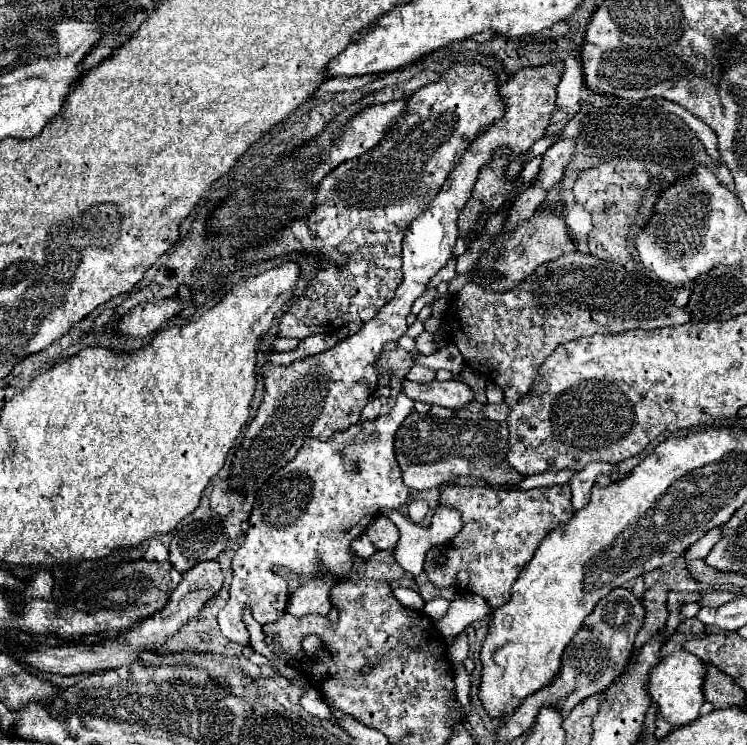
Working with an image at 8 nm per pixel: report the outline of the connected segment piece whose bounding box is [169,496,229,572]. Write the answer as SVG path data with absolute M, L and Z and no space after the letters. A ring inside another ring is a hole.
M203 496L199 508L195 512L191 512L181 524L177 524L173 538L171 538L171 550L169 550L169 560L171 564L179 570L179 572L187 572L189 568L193 568L197 562L203 560L217 560L221 552L225 552L229 548L229 534L223 528L223 522L217 514L213 514L209 510L207 504L207 496Z

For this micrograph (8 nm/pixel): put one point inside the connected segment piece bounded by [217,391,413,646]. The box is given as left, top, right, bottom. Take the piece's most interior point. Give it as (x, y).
(310, 511)

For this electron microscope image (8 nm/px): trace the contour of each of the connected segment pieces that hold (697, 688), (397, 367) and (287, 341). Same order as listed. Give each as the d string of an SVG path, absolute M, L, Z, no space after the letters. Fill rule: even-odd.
M677 650L671 656L659 660L659 664L651 670L649 674L649 684L647 690L653 698L653 702L659 706L659 714L663 716L665 722L669 722L673 728L691 724L693 720L699 718L699 710L705 702L701 694L701 682L705 678L705 666L701 660L685 650Z
M397 348L393 352L381 352L381 358L375 360L375 370L377 374L389 374L389 376L397 376L397 378L405 378L409 374L409 370L415 366L415 360L409 352Z
M277 338L277 340L271 342L273 350L277 350L277 352L293 350L293 348L297 348L297 344L299 344L299 340L295 340L295 338Z

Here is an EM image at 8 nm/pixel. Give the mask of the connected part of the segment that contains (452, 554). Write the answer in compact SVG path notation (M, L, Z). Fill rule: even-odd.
M567 484L533 490L447 486L441 492L439 504L449 504L463 514L463 530L447 546L443 546L447 564L437 566L433 558L441 548L431 548L425 560L425 572L435 586L469 590L481 596L489 608L499 608L509 600L513 582L517 580L523 566L533 558L547 532L573 516L571 488Z

